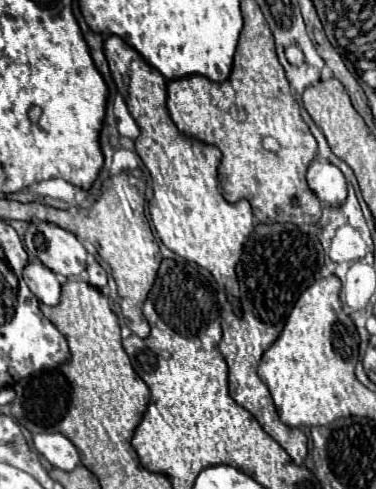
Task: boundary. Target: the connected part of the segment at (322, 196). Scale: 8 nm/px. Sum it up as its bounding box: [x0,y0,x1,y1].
[307,160,347,206]

